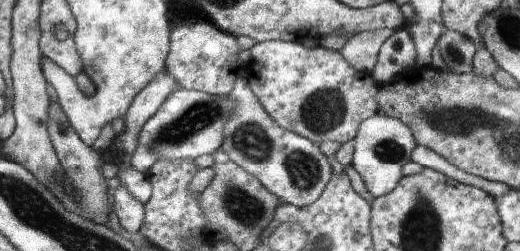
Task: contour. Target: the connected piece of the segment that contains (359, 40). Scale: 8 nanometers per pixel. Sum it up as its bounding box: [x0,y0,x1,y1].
[339,28,394,74]

